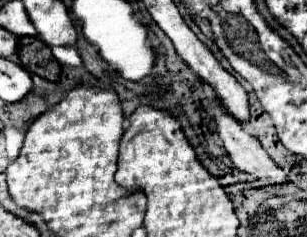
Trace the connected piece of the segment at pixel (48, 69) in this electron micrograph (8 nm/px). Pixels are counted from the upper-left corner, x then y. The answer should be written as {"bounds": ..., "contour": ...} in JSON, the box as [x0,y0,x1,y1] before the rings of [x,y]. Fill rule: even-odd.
{"bounds":[19,37,61,81],"contour":[[[37,37],[19,39],[19,61],[29,71],[47,81],[59,81],[61,63],[53,57],[51,47]]]}

